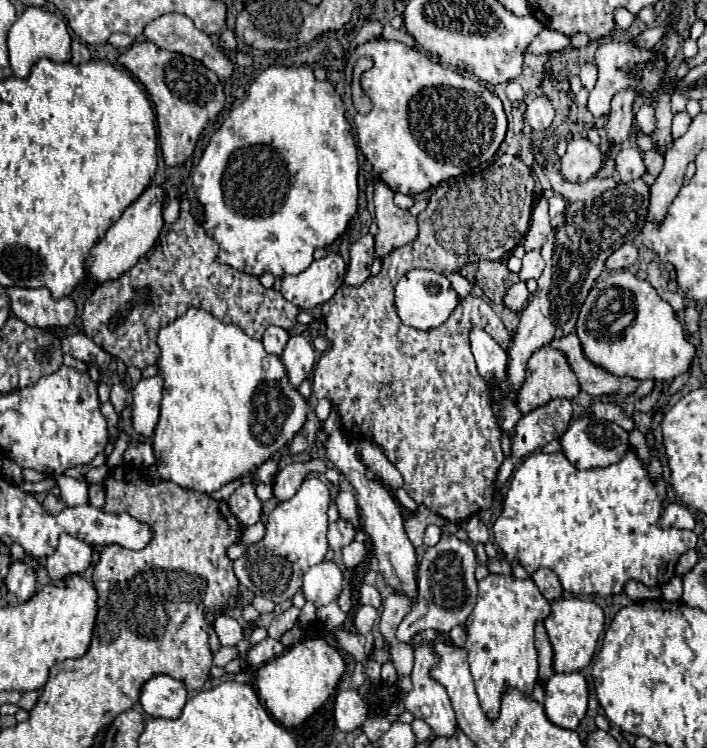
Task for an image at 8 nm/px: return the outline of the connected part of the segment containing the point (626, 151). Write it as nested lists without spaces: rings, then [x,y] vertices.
[[[623,148],[615,154],[615,160],[617,160],[617,172],[621,176],[621,182],[635,180],[635,178],[647,174],[639,148]]]

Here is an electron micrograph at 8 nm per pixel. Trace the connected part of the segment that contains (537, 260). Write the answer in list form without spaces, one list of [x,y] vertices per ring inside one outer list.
[[[531,250],[531,252],[527,252],[523,256],[523,268],[519,272],[519,278],[521,280],[529,280],[529,278],[537,280],[541,276],[543,268],[545,268],[545,262],[541,258],[541,252],[539,250]]]

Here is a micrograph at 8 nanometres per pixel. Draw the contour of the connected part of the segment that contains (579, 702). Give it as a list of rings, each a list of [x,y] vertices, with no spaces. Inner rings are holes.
[[[579,672],[553,674],[545,684],[543,708],[555,726],[575,730],[587,712],[585,678]]]

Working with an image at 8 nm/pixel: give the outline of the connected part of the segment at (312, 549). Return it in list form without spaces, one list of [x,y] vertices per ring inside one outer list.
[[[307,478],[297,494],[281,502],[269,516],[267,534],[261,542],[247,546],[247,554],[235,560],[237,580],[261,598],[283,604],[301,588],[303,574],[319,564],[327,554],[327,508],[331,504],[329,486],[319,478]]]

